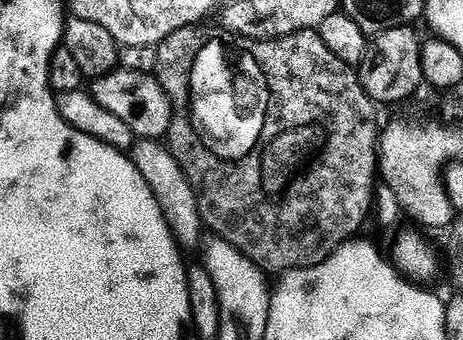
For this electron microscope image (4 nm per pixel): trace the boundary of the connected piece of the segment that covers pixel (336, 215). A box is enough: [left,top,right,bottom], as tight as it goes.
[158,26,379,274]

